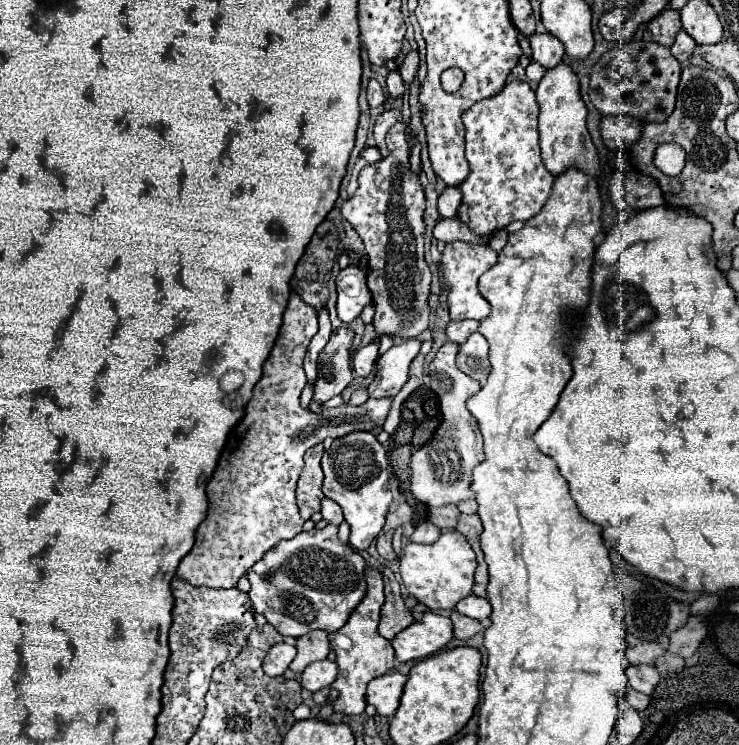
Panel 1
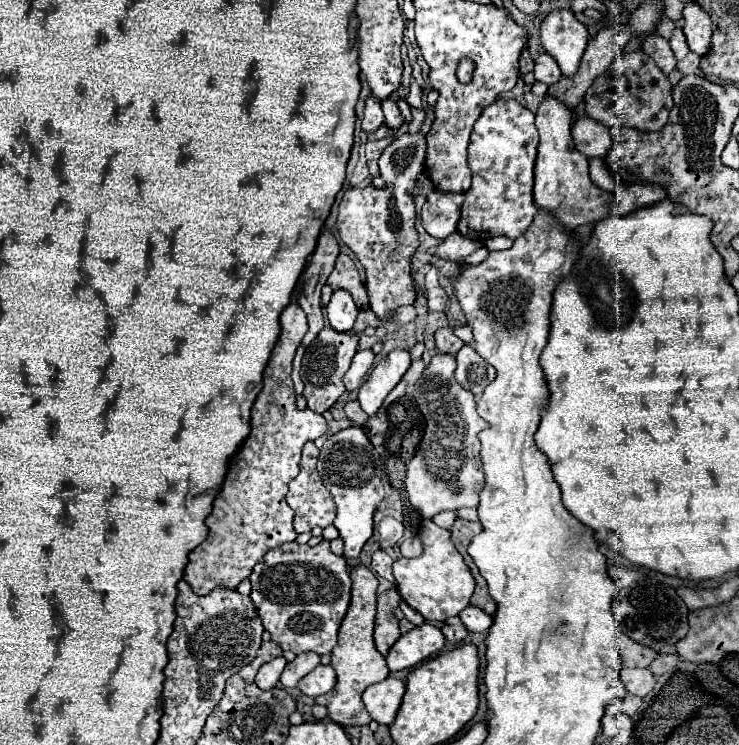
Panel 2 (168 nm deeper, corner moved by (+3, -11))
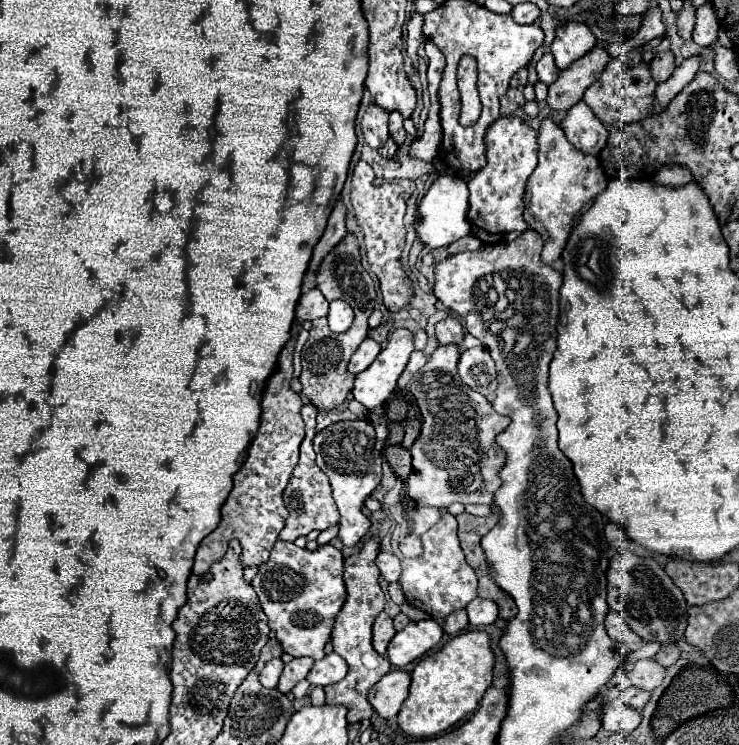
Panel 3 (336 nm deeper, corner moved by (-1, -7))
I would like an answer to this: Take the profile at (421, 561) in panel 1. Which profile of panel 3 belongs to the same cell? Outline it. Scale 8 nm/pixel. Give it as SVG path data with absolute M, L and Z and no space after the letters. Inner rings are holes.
M441 510L441 520L431 526L423 536L423 554L415 560L401 560L403 574L399 584L403 588L405 600L427 612L433 618L445 618L449 612L465 608L477 596L477 576L473 568L465 562L463 550L457 540L457 520L451 512Z

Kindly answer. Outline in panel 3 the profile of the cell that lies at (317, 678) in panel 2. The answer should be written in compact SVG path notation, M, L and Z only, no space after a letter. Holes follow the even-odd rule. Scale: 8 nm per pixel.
M331 652L313 664L307 680L313 686L327 686L327 684L343 680L345 674L347 674L347 662L339 654Z

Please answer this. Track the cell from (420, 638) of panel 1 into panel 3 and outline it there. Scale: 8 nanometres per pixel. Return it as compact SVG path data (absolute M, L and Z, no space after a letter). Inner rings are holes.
M427 618L419 622L409 622L403 630L399 630L387 646L387 658L393 668L403 668L405 664L421 658L429 652L443 636L441 626Z

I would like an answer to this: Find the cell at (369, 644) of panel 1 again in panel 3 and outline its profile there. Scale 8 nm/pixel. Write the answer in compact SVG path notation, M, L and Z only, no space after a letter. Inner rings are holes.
M371 538L363 544L363 548L357 554L351 554L349 558L345 558L343 580L345 580L345 588L347 588L347 600L345 600L343 608L339 610L335 624L333 624L333 632L331 632L333 648L339 656L345 658L345 662L349 664L349 672L341 682L325 686L325 694L327 694L329 704L345 704L347 706L349 724L371 718L373 708L367 702L367 692L375 682L379 682L391 670L389 660L383 658L381 654L377 654L375 648L371 646L371 626L373 626L377 614L385 606L385 596L381 592L379 572L375 566L375 558L379 554L379 544L381 544L381 538Z

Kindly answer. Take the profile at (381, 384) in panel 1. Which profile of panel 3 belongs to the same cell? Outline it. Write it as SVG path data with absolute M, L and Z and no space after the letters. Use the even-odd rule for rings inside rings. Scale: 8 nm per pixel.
M395 328L387 340L387 346L379 352L373 364L357 374L353 386L353 398L367 410L381 406L395 390L409 354L413 352L413 334L405 328Z

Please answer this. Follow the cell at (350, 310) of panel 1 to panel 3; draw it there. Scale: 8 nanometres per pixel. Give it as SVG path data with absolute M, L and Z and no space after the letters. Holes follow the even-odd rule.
M333 300L329 304L329 328L331 332L345 332L351 328L353 324L353 310L349 308L349 304L345 304L343 300Z

